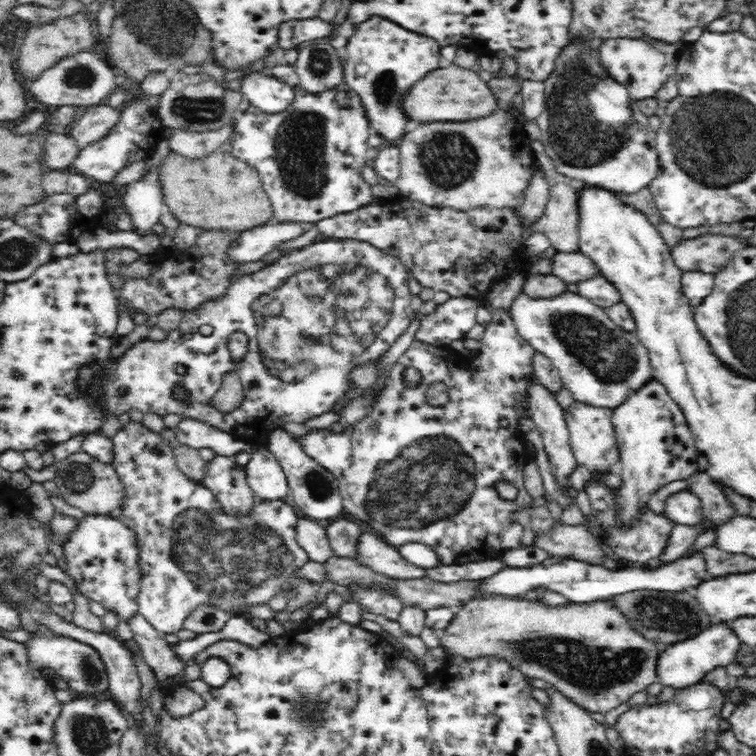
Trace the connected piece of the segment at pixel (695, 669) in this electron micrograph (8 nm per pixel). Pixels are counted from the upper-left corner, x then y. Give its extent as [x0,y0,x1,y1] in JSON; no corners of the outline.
[656,621,740,691]

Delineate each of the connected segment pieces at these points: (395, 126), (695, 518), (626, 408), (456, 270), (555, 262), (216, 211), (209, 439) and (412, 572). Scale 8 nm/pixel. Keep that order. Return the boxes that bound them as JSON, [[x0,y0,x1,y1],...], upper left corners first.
[[341,14,441,144],[665,491,704,526],[611,376,698,521],[318,198,524,300],[550,250,598,283],[162,150,274,230],[176,418,257,456],[353,530,423,579]]

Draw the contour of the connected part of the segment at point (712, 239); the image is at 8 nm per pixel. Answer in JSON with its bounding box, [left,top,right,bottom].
[670,234,742,272]

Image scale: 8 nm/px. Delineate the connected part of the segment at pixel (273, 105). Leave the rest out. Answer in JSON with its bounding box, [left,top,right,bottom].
[241,72,293,113]

